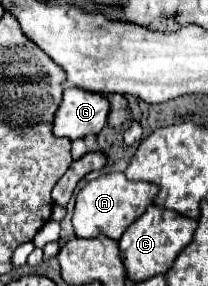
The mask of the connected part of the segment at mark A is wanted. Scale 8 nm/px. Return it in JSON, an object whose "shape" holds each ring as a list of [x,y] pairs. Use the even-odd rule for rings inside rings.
{"shape":[[[108,173],[86,183],[86,187],[76,195],[76,207],[72,215],[72,225],[78,237],[96,237],[98,233],[108,235],[110,239],[120,239],[126,227],[140,217],[148,205],[152,205],[158,187],[154,183],[128,181],[124,173]]]}

